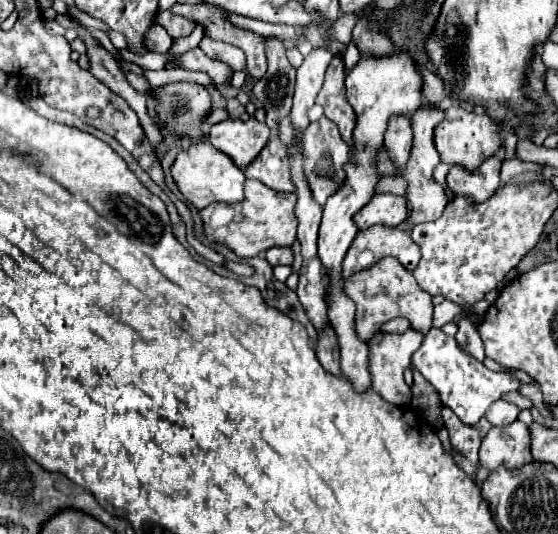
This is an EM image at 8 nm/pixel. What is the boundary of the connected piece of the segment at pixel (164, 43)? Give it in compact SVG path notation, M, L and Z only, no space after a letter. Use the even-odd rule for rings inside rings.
M153 25L153 27L147 31L147 41L145 41L145 45L149 45L151 51L163 53L163 51L167 51L167 49L171 47L171 41L173 41L173 39L171 39L169 33L165 31L165 27Z

